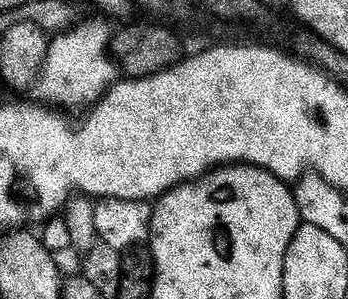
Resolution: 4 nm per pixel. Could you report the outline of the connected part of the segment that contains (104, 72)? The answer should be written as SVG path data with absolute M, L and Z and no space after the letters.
M99 19L79 21L69 30L59 31L49 39L45 60L36 75L36 90L42 95L43 103L85 109L97 102L117 81L118 68L109 48L112 28L105 19Z

